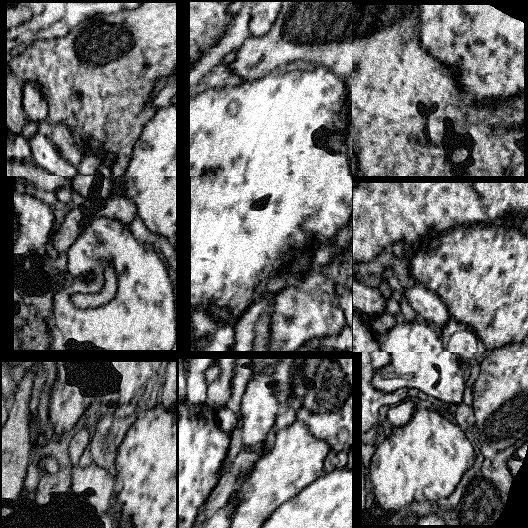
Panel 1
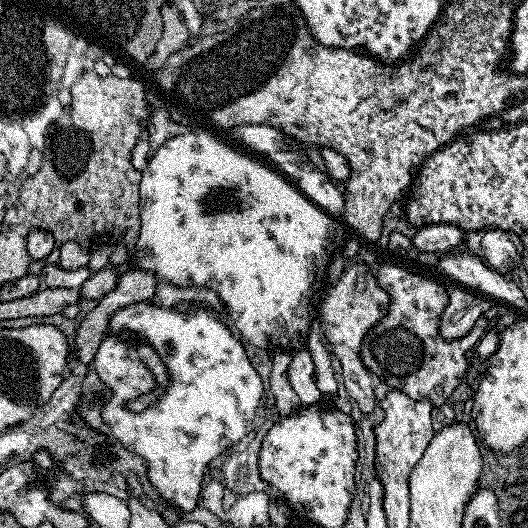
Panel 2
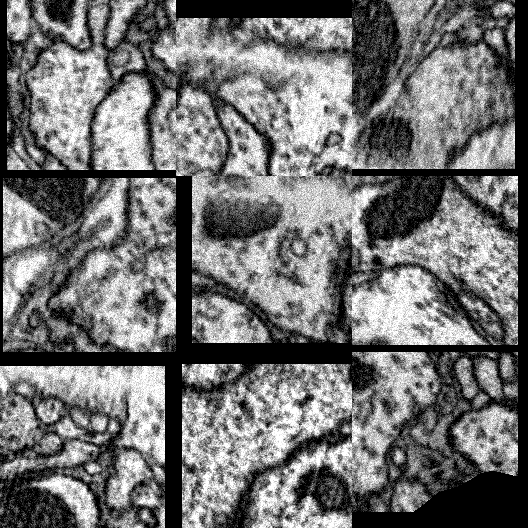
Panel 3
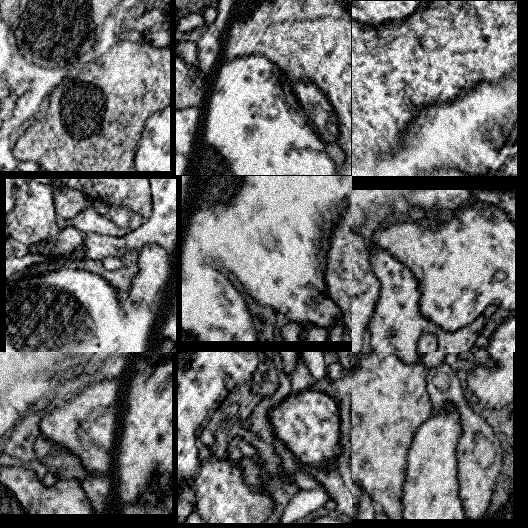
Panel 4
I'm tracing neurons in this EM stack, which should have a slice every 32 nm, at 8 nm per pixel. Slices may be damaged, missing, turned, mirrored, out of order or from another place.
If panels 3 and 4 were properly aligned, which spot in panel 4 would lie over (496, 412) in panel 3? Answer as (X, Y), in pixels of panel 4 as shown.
(315, 395)

